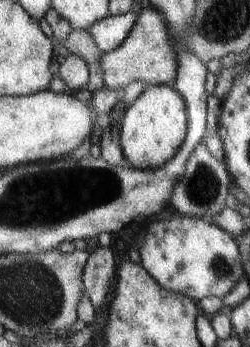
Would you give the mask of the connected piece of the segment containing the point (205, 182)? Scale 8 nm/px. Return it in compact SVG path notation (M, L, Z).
M201 142L195 148L195 152L187 162L185 173L176 183L175 192L170 200L170 208L182 215L208 219L212 221L226 206L226 196L229 193L229 185L232 176L225 162L220 162L206 146Z

